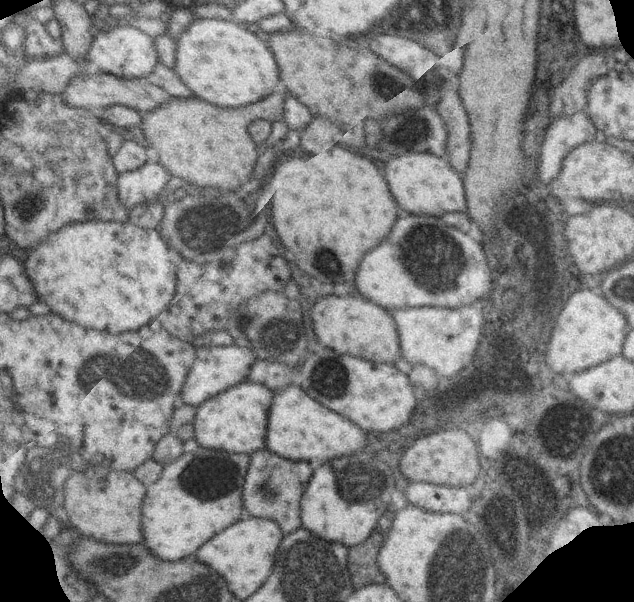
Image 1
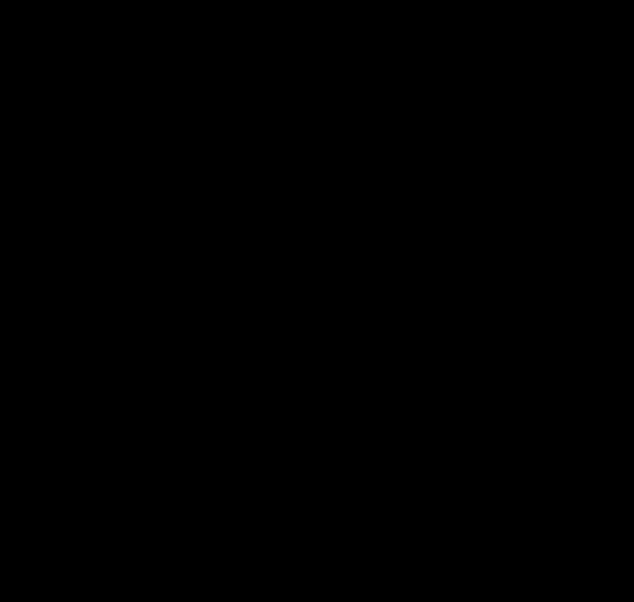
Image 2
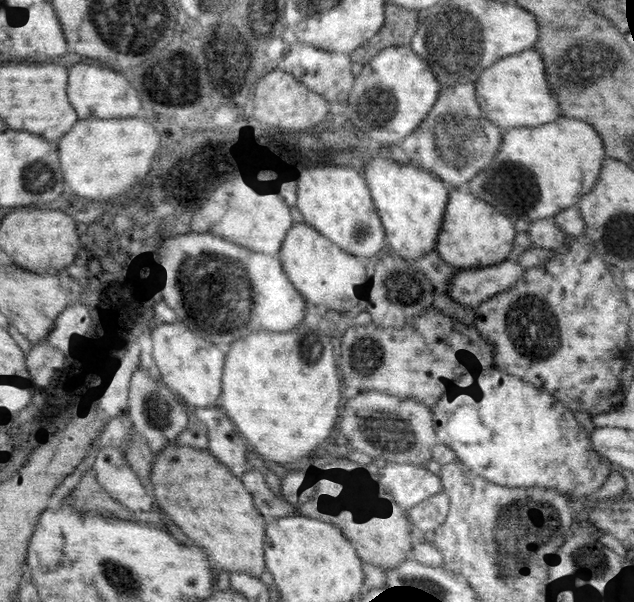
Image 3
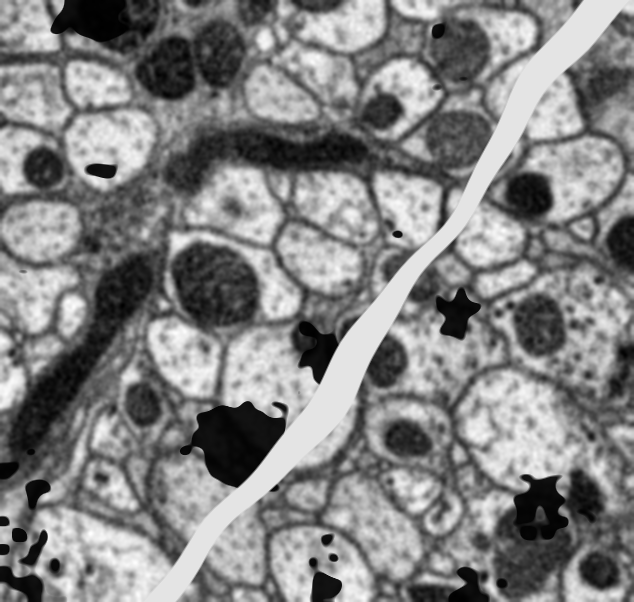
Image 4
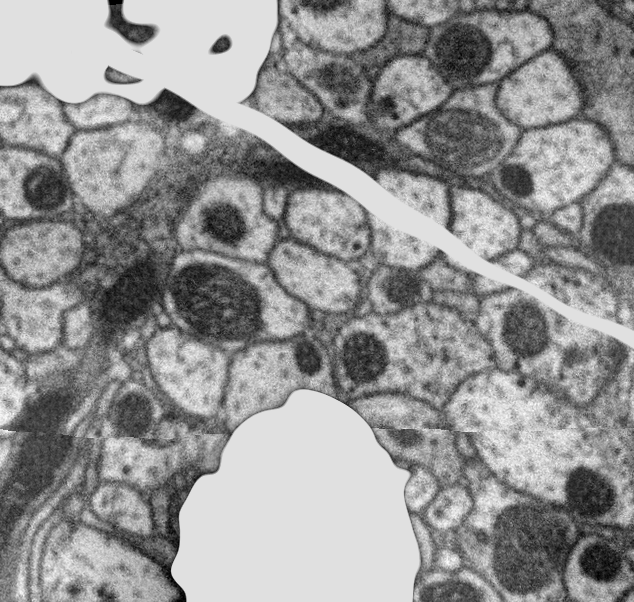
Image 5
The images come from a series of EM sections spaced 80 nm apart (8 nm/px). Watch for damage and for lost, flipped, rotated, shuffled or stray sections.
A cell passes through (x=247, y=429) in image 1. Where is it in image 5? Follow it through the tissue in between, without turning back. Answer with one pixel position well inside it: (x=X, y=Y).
(x=481, y=230)

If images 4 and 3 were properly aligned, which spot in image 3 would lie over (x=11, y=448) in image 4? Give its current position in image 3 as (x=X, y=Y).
(x=23, y=448)

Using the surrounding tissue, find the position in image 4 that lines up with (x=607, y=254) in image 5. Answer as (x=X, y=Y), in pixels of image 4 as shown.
(x=624, y=263)

